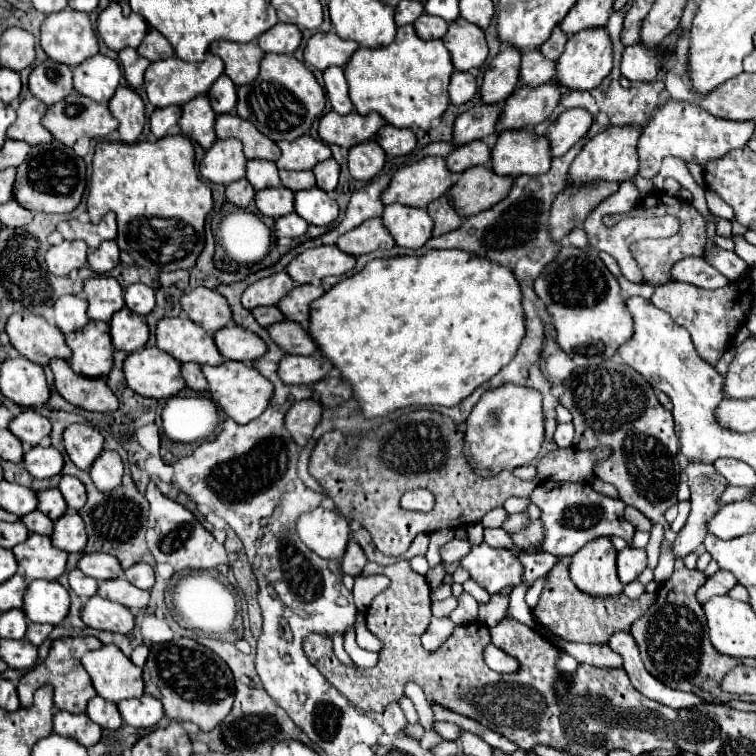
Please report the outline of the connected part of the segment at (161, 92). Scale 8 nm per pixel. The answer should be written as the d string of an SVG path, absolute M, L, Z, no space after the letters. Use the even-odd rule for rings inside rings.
M218 55L206 57L200 63L186 63L178 57L170 57L170 59L162 59L158 63L150 63L146 73L144 73L144 87L146 87L146 95L150 99L150 103L154 107L166 107L166 105L184 105L188 103L192 97L200 95L200 93L208 93L210 85L224 73L224 63L222 59L218 59Z

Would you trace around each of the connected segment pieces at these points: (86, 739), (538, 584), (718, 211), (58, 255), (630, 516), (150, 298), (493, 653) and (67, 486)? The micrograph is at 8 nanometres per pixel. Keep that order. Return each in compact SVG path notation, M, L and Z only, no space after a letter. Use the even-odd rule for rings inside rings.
M56 711L52 723L54 723L54 733L76 739L84 747L96 745L102 735L102 729L86 713L74 715L66 711Z
M540 577L527 591L525 595L525 602L531 609L533 609L536 606L545 583L545 577Z
M706 189L706 201L708 201L708 209L710 209L716 217L722 217L722 219L728 219L728 221L734 219L734 211L730 209L730 205L726 205L714 191L708 191L708 189Z
M62 241L60 245L52 245L46 253L46 265L54 275L68 275L74 269L80 269L86 265L86 257L88 257L88 247L82 241Z
M626 507L624 517L626 517L638 531L650 531L650 529L652 529L652 523L648 523L648 521L644 519L644 515L638 513L638 511L632 509L632 507Z
M136 283L136 285L130 285L126 291L124 291L124 301L126 301L126 307L142 317L146 317L152 309L154 309L154 291L144 285L144 283Z
M492 643L484 649L484 661L490 669L498 671L498 673L512 673L518 669L518 663L514 661L514 657L506 655L504 651L500 651L498 647L494 647Z
M62 477L62 481L60 481L60 485L58 485L58 489L62 491L62 495L64 495L64 499L66 499L66 507L68 507L68 511L78 511L78 509L82 509L82 505L86 503L86 489L84 489L84 485L82 485L82 481L80 479L76 479L76 477Z

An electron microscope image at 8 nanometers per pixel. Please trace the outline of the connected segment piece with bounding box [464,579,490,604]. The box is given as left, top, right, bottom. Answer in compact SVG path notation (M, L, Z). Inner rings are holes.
M469 579L464 583L464 591L468 591L468 593L470 593L479 604L488 603L488 599L490 599L488 591L482 589L482 587L472 579Z

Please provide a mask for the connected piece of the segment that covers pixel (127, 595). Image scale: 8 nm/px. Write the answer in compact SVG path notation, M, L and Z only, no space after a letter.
M108 579L108 581L102 581L100 587L98 587L98 595L128 607L130 611L144 609L148 605L148 599L150 599L148 591L134 587L126 579Z

